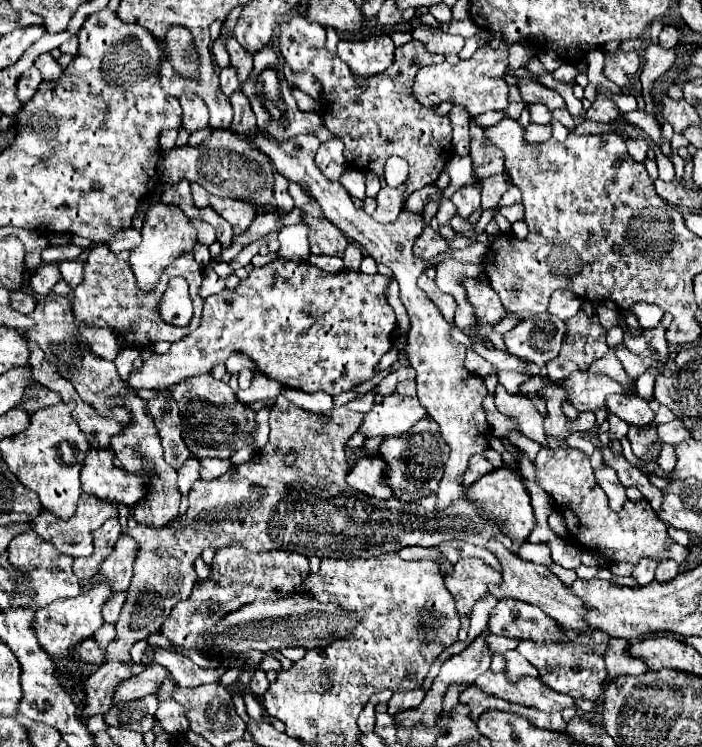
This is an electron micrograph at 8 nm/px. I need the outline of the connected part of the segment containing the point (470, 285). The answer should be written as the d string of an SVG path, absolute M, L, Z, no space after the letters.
M467 278L463 282L463 286L467 290L469 302L475 308L477 326L483 326L483 324L491 324L493 326L493 324L501 322L507 316L499 296L493 292L489 282L479 282L475 278Z

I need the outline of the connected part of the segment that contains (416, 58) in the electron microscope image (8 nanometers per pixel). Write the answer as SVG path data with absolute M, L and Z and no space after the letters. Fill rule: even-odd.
M295 16L287 22L281 22L279 24L279 53L282 55L285 63L292 69L293 72L311 72L319 82L321 82L321 116L323 116L323 124L325 128L339 136L345 144L345 160L349 166L353 168L359 168L359 170L367 170L367 172L375 172L381 180L381 194L387 192L387 198L383 200L381 196L377 198L377 218L383 220L383 224L391 222L391 220L397 220L399 212L401 212L401 206L403 206L403 200L427 186L427 184L433 184L437 180L437 176L443 172L445 168L445 162L451 158L451 124L449 124L449 118L445 116L437 116L433 110L427 110L423 108L421 104L417 104L417 100L413 98L411 94L411 86L413 86L413 78L415 74L419 72L419 68L423 66L429 66L433 62L441 62L443 56L437 56L437 54L431 54L425 50L425 46L417 40L413 42L407 42L405 46L399 46L395 50L395 62L391 64L391 68L387 68L385 72L379 72L379 76L371 76L371 78L361 78L361 76L351 76L351 70L347 68L347 64L343 64L343 60L339 60L337 56L331 56L329 50L327 50L326 43L326 30L325 27L320 24L309 22L301 16ZM389 156L401 156L409 162L409 176L407 180L399 186L399 188L389 188L385 178L383 178L383 166L385 166L385 160Z

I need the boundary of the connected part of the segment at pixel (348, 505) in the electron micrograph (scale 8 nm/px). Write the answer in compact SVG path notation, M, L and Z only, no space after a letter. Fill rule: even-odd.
M279 402L273 410L271 410L271 418L269 418L269 442L265 448L255 452L255 456L243 464L243 466L231 466L224 474L206 482L199 479L193 484L189 492L189 510L183 518L175 518L171 526L157 530L157 528L143 528L141 524L135 522L135 518L129 518L129 526L125 528L129 532L129 536L133 536L139 544L139 552L137 552L137 560L133 566L133 580L127 592L127 600L123 606L123 612L119 616L117 622L117 634L115 640L107 646L107 664L103 664L97 672L93 672L87 682L85 682L85 702L83 702L83 710L79 714L79 718L83 722L87 722L91 716L105 716L111 708L111 696L115 692L115 686L125 680L129 676L129 668L123 666L123 660L129 660L129 648L141 640L147 638L153 632L159 632L163 620L169 616L169 612L173 610L173 606L181 600L187 600L187 596L191 594L191 588L197 582L197 574L193 570L193 562L197 556L201 556L201 552L205 548L221 548L221 546L229 546L229 544L241 544L243 548L251 550L251 552L269 552L269 550L289 550L289 552L299 552L307 558L311 556L319 556L319 558L371 558L371 556L379 556L385 552L395 552L403 546L437 546L441 540L465 540L469 544L475 546L485 546L497 532L499 526L493 520L487 520L483 516L483 512L479 510L477 502L463 498L459 500L453 508L447 508L445 512L425 512L421 504L403 504L395 498L391 500L377 500L377 498L369 498L363 494L343 494L345 490L349 490L345 476L351 468L347 454L345 454L345 444L347 440L359 430L359 424L363 424L363 420L359 420L359 414L349 410L347 406L333 406L331 410L315 414L307 412L291 402ZM287 453L295 454L295 464L293 466L285 466L283 464L283 456ZM291 476L303 476L301 482L297 482L295 486L289 486L289 478ZM313 476L331 476L331 498L321 498L321 490L313 488Z

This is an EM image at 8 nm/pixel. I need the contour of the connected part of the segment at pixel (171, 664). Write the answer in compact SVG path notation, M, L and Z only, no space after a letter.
M163 648L155 650L155 662L169 670L169 674L173 676L177 686L185 686L185 688L197 688L207 682L217 682L225 674L223 666L219 666L215 670L213 668L205 670L205 668L195 666L189 658L181 656L177 652L171 652L171 650L163 650Z

